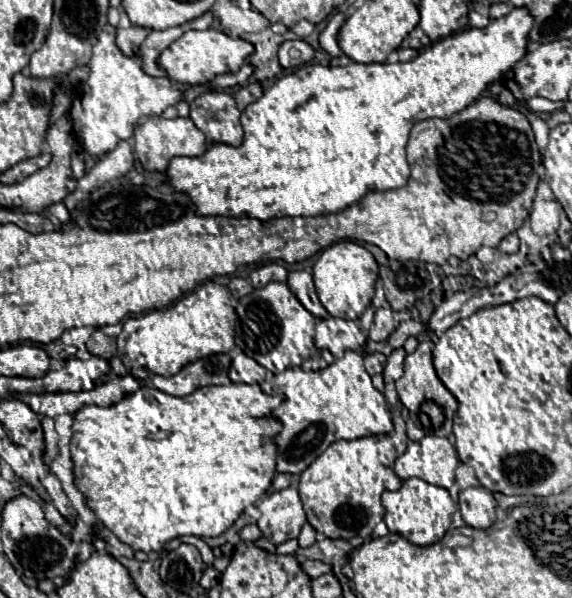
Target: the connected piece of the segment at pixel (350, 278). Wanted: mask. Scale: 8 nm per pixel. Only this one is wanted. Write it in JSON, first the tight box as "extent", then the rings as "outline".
{"extent":[312,241,378,319],"outline":[[[338,241],[326,247],[312,267],[318,299],[332,317],[356,319],[370,305],[374,297],[374,281],[378,277],[378,263],[372,253],[354,241]]]}

